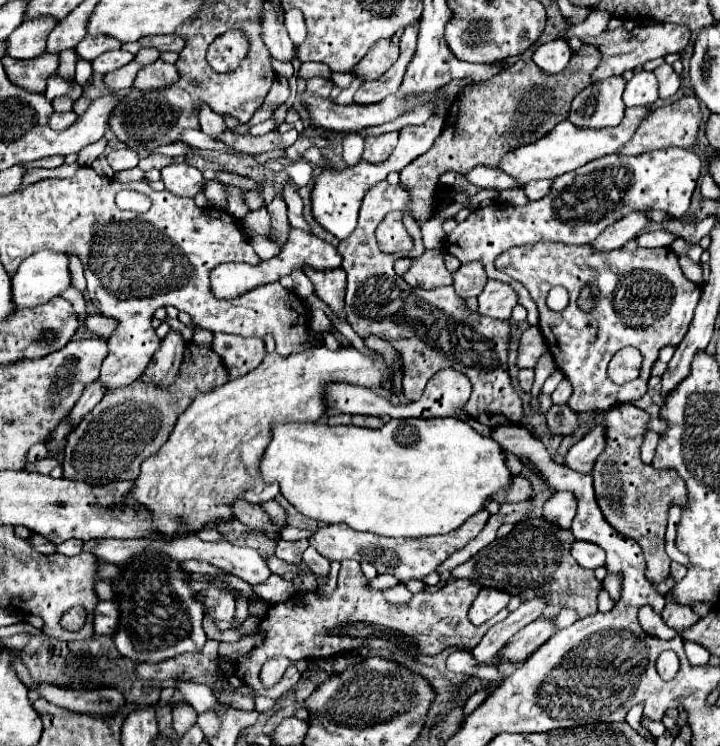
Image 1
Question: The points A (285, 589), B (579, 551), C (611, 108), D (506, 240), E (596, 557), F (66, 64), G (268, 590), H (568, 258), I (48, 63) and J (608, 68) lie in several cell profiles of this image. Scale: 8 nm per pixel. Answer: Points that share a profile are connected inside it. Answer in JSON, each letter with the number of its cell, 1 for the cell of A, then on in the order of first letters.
{"A":1,"B":2,"C":3,"D":4,"E":2,"F":5,"G":1,"H":6,"I":7,"J":8}

